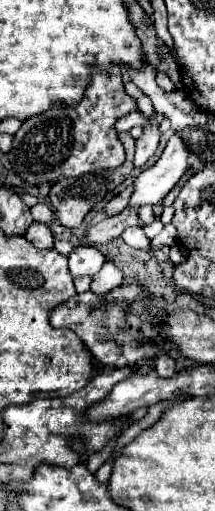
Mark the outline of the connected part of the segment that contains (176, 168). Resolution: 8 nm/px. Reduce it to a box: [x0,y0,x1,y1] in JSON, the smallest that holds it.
[129,135,189,207]

